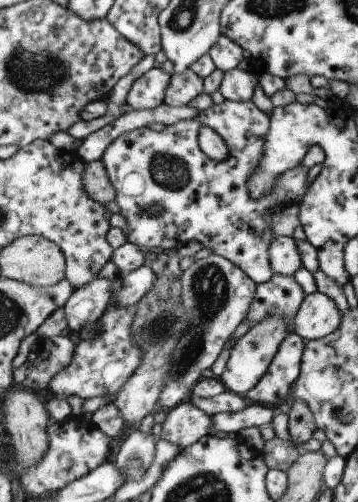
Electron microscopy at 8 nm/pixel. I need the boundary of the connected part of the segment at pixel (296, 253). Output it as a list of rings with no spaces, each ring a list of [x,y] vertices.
[[[277,237],[272,243],[270,254],[275,274],[293,277],[303,267],[302,255],[293,237]]]

